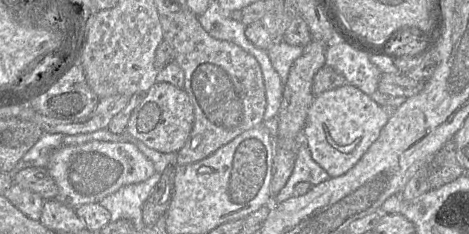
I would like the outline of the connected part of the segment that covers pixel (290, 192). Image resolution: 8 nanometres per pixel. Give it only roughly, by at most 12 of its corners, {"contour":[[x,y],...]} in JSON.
{"contour":[[303,135],[285,186],[273,198],[280,203],[294,196],[298,182],[312,186],[329,179],[313,159]]}

